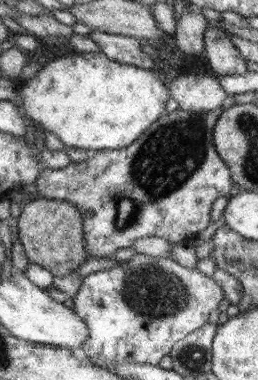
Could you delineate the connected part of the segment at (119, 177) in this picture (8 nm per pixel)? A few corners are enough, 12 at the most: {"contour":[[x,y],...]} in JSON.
{"contour":[[219,110],[41,171],[84,215],[89,258],[209,225],[235,185]]}

